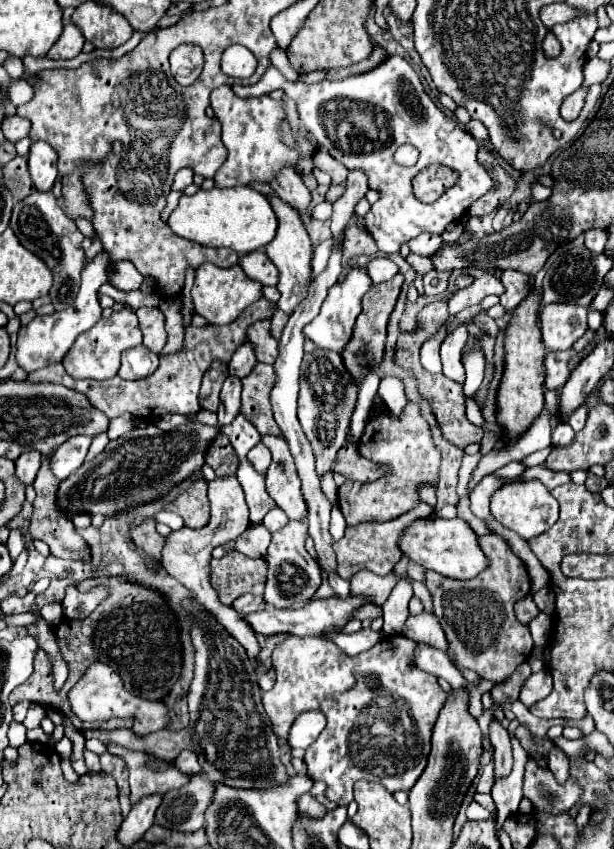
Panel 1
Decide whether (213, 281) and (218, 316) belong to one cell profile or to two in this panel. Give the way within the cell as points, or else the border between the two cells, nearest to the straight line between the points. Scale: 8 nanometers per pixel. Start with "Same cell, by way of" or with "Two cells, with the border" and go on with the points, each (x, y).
Same cell, by way of (220, 300)

